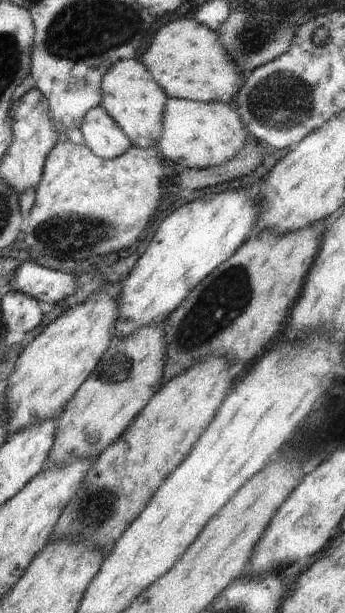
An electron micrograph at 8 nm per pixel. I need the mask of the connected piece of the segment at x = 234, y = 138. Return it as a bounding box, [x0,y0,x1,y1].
[156,97,248,169]

